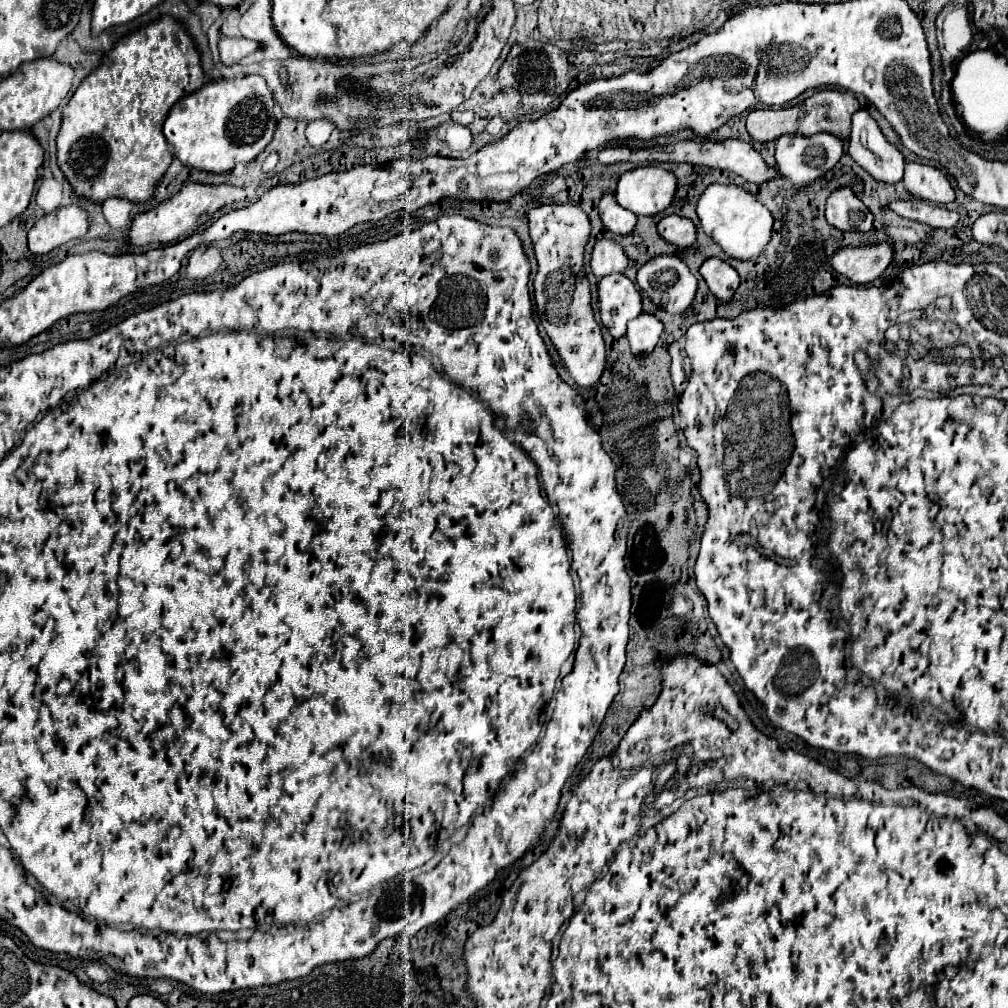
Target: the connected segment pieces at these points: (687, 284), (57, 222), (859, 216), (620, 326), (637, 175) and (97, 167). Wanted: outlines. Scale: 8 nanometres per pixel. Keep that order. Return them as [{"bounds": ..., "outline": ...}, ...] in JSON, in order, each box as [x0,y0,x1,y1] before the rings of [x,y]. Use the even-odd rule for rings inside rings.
[{"bounds":[637,256,697,314],"outline":[[[655,256],[639,268],[637,286],[655,306],[675,314],[693,302],[697,280],[677,256]]]},{"bounds":[29,204,89,254],"outline":[[[69,204],[57,208],[55,212],[49,212],[39,218],[29,230],[29,250],[33,254],[47,254],[69,240],[83,238],[87,230],[89,216],[81,206]]]},{"bounds":[825,186,873,232],"outline":[[[847,186],[837,188],[829,194],[825,204],[825,218],[831,226],[843,232],[869,232],[873,224],[871,210]]]},{"bounds":[599,274,641,338],"outline":[[[623,274],[605,276],[599,282],[599,314],[613,338],[625,334],[627,322],[641,314],[641,294]]]},{"bounds":[615,166,677,216],"outline":[[[639,166],[619,178],[615,200],[637,216],[655,216],[669,206],[675,188],[677,180],[671,172],[659,166]]]},{"bounds":[57,16,205,202],"outline":[[[163,16],[145,28],[121,38],[101,60],[101,64],[81,82],[67,106],[63,108],[63,124],[57,136],[59,168],[69,180],[77,196],[93,202],[103,202],[111,196],[131,202],[145,202],[153,196],[157,180],[167,172],[173,152],[163,136],[163,122],[171,106],[183,96],[203,86],[205,74],[201,68],[199,50],[191,40],[187,28]]]}]

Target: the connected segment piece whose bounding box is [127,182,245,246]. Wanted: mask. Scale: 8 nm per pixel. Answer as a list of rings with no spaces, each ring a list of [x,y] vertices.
[[[183,182],[183,186],[169,196],[167,200],[163,200],[159,206],[155,206],[149,212],[141,212],[133,218],[129,232],[127,232],[127,240],[131,246],[149,246],[149,244],[173,244],[177,240],[181,240],[183,236],[195,232],[201,224],[209,222],[213,218],[213,214],[233,202],[245,200],[245,192],[237,186],[231,184],[197,184],[197,182]]]

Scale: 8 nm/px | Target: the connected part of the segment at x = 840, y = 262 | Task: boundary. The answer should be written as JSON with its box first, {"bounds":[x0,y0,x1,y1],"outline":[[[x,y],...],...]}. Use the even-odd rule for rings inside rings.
{"bounds":[831,244,893,284],"outline":[[[889,244],[847,246],[831,256],[831,268],[851,284],[867,284],[881,276],[893,258]]]}

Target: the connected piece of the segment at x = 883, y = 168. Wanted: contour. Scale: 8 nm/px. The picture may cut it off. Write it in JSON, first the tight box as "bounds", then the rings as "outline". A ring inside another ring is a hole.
{"bounds":[849,110,903,184],"outline":[[[857,110],[853,114],[849,156],[877,182],[895,184],[903,178],[903,154],[885,140],[877,122],[869,116],[867,110]]]}

